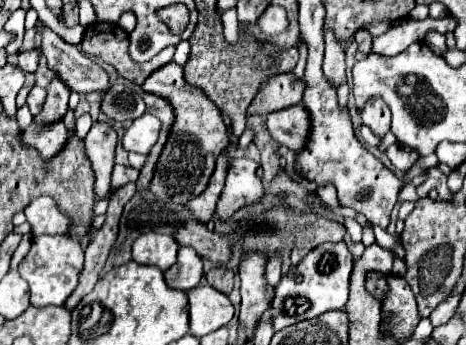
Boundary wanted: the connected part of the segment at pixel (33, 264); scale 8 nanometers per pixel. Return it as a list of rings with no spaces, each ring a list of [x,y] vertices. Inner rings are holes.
[[[42,235],[32,239],[32,247],[20,263],[20,275],[30,285],[30,303],[34,307],[64,305],[68,295],[78,285],[78,275],[84,263],[84,247],[70,235]]]

